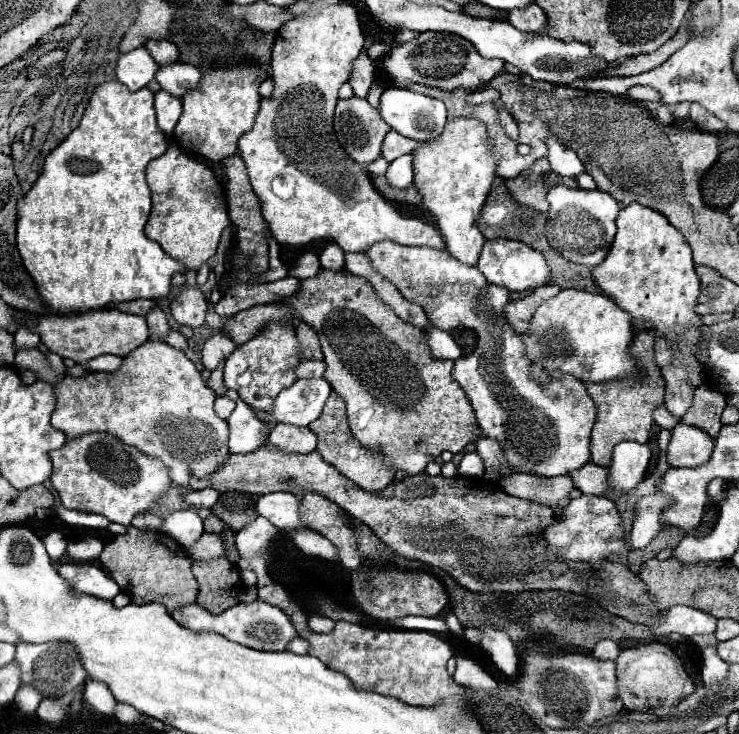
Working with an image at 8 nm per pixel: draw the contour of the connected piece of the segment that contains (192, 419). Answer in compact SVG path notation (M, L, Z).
M147 341L141 347L137 347L133 353L129 353L127 359L123 359L123 367L115 373L89 373L83 379L75 379L65 375L59 385L53 387L57 395L57 407L51 417L51 425L55 429L61 429L67 437L77 437L83 433L95 433L105 431L111 433L123 443L137 447L139 451L161 459L169 471L173 483L187 487L191 477L203 479L215 473L223 461L229 457L227 447L227 421L217 417L213 403L215 393L205 385L201 373L193 365L191 359L185 357L183 351L157 341Z

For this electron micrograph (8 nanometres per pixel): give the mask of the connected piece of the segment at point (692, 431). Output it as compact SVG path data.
M679 423L673 431L667 447L667 461L671 467L695 467L709 461L713 451L713 439L691 425Z

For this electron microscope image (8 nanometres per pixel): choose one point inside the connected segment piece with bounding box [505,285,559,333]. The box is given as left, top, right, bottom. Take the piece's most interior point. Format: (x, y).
(517, 312)

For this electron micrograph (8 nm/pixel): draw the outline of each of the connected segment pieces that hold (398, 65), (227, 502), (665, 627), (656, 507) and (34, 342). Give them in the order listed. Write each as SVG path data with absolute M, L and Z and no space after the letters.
M419 33L415 39L401 43L383 57L379 57L377 67L381 75L395 87L423 83L427 87L437 87L443 91L453 89L473 91L491 81L491 77L495 77L503 69L503 61L479 57L479 53L469 41L463 41L463 37L455 37L453 33Z
M239 493L221 495L219 503L213 505L211 513L213 513L215 517L219 517L219 519L221 519L231 531L235 531L235 533L237 533L239 529L243 529L243 525L251 523L251 519L257 517L251 497L239 495Z
M677 605L661 613L661 623L657 627L649 627L653 633L669 635L669 633L679 633L683 637L689 635L705 635L715 631L717 619L713 615L707 615L699 609Z
M649 493L641 497L635 505L635 521L633 529L629 533L629 545L633 549L643 549L651 543L651 539L657 537L657 533L663 529L663 511L671 505L671 497L667 493Z
M17 329L15 331L15 349L23 349L23 347L31 347L35 349L39 345L39 337L37 333L29 331L29 329Z

